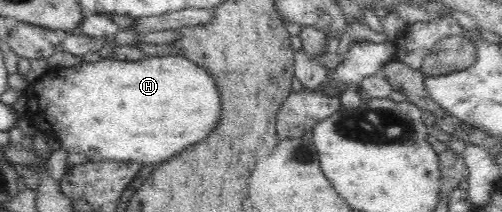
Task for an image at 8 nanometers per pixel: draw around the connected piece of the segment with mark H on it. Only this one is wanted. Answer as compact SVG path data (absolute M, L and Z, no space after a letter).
M168 55L161 57L152 57L149 59L141 59L133 62L120 61L111 59L110 57L103 57L97 62L83 62L79 66L73 68L61 68L61 67L48 67L41 75L37 75L35 80L25 79L29 82L29 88L25 90L25 93L20 101L20 113L23 118L35 128L35 131L40 131L47 137L55 137L61 148L69 153L84 154L88 160L115 160L117 162L139 162L141 164L153 164L155 162L163 162L171 156L175 156L177 152L181 152L183 148L187 146L193 146L195 142L203 140L215 126L217 126L217 120L219 120L219 108L221 108L221 102L219 102L219 92L215 88L215 82L211 74L207 73L207 70L200 68L199 65L195 65L193 61L179 57L179 55Z

